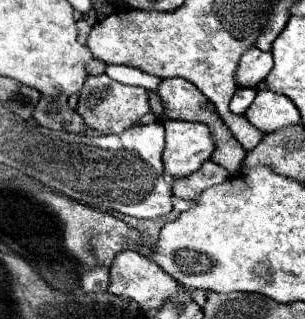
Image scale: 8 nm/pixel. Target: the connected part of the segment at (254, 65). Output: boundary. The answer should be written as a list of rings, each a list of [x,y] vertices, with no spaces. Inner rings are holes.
[[[249,48],[237,66],[235,80],[239,88],[255,88],[259,82],[267,78],[267,74],[273,68],[273,58],[271,52],[263,52],[259,48]]]

